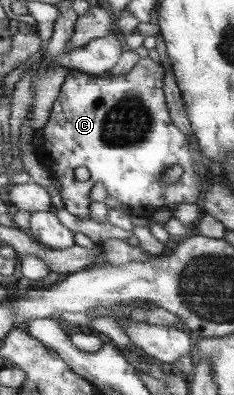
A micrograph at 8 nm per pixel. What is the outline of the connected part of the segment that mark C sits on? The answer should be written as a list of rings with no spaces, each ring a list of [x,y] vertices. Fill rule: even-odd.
[[[149,57],[142,58],[131,72],[124,75],[97,76],[75,69],[69,71],[61,95],[52,108],[50,121],[42,128],[46,141],[34,148],[37,162],[47,167],[51,176],[62,186],[61,198],[66,213],[79,219],[89,219],[93,202],[91,190],[97,182],[105,186],[111,198],[129,206],[131,214],[141,216],[143,209],[145,212],[155,212],[163,207],[193,204],[198,200],[200,174],[196,171],[187,136],[171,118],[166,98],[166,78],[163,64],[155,63]],[[174,164],[183,167],[183,176],[175,184],[162,184],[161,175]],[[79,166],[85,166],[90,172],[86,181],[75,178],[75,170]]]

